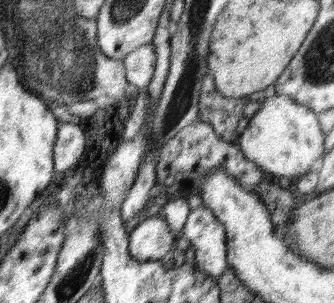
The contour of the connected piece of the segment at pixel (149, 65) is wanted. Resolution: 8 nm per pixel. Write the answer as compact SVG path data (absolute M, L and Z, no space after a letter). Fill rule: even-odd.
M148 43L128 54L123 59L125 78L138 90L146 89L155 70L156 50Z

